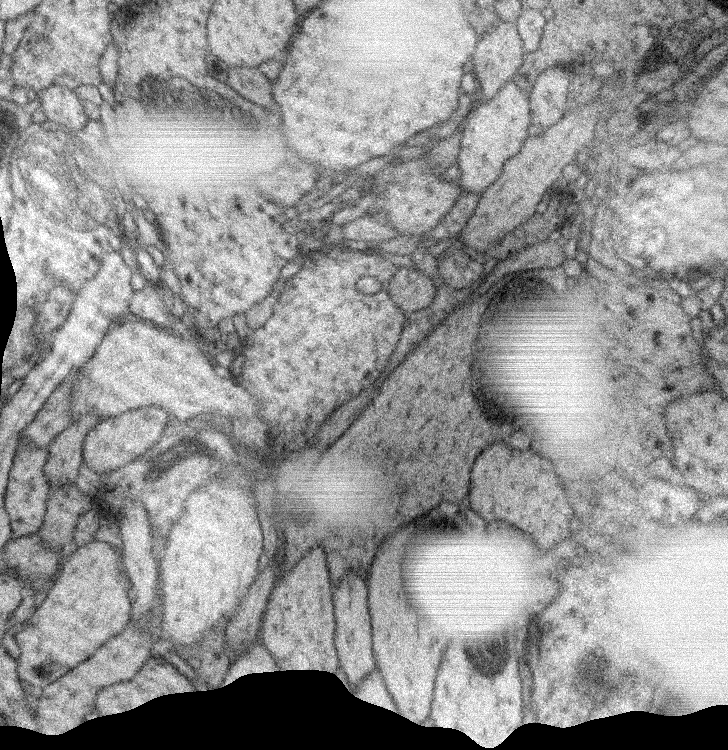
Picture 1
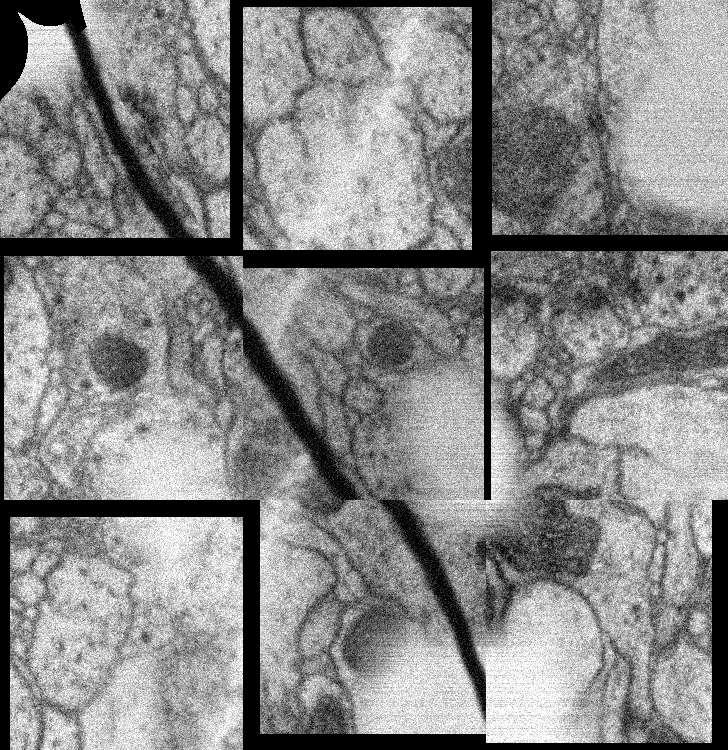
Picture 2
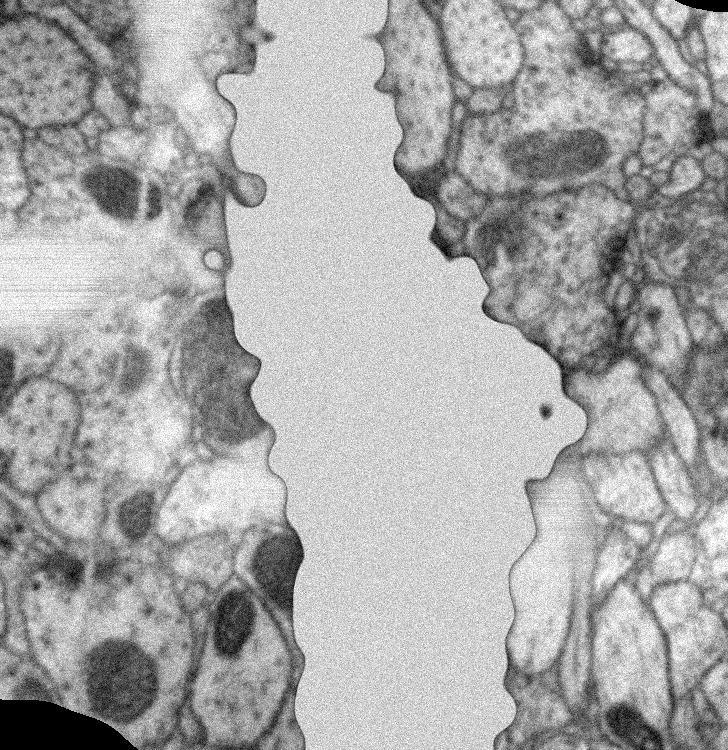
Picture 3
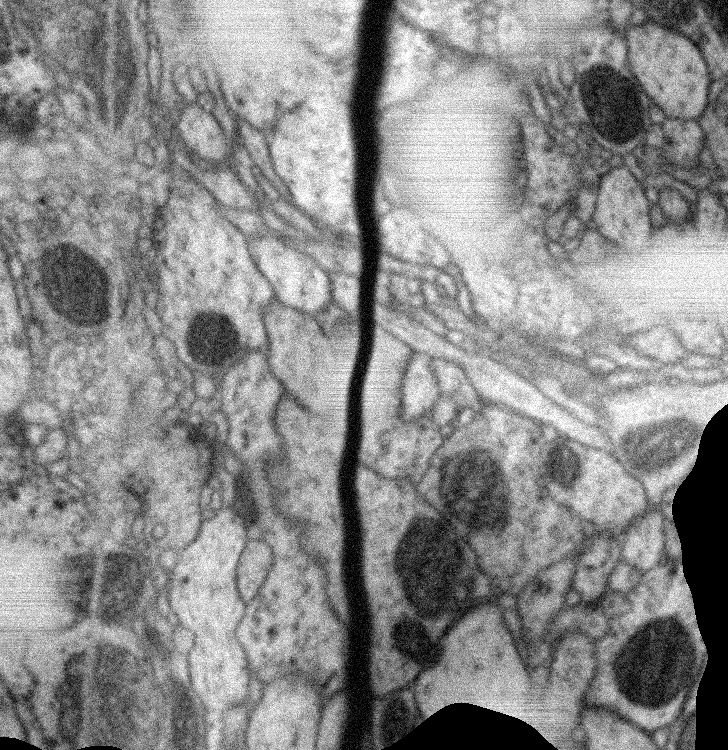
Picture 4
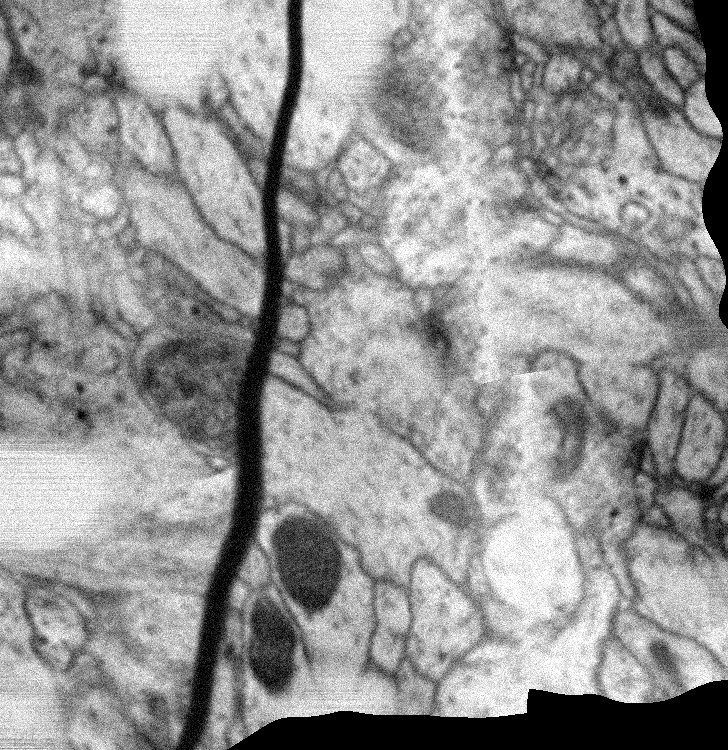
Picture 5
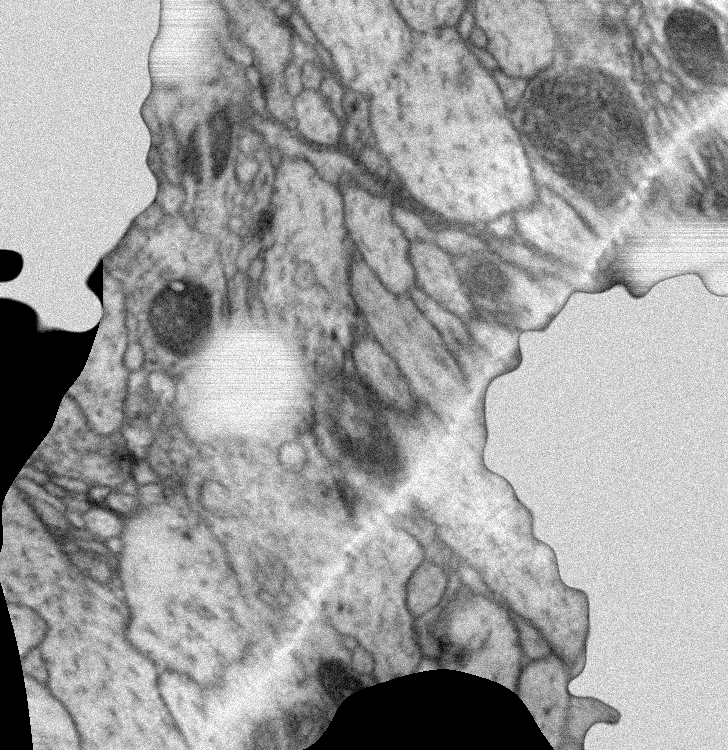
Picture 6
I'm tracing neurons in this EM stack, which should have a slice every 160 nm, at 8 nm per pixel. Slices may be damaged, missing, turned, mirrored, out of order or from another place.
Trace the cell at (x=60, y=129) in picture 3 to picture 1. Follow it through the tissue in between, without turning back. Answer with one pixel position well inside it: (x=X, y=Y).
(x=703, y=153)

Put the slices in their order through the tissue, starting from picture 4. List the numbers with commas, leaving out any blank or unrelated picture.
4, 6, 2, 5, 1, 3

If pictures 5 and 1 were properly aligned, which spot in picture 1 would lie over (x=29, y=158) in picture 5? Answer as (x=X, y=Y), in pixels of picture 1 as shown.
(x=643, y=135)

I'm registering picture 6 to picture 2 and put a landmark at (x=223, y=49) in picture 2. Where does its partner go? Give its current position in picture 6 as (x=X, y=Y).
(x=324, y=8)

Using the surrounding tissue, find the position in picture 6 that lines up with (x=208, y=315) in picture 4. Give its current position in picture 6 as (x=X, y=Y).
(x=309, y=322)

